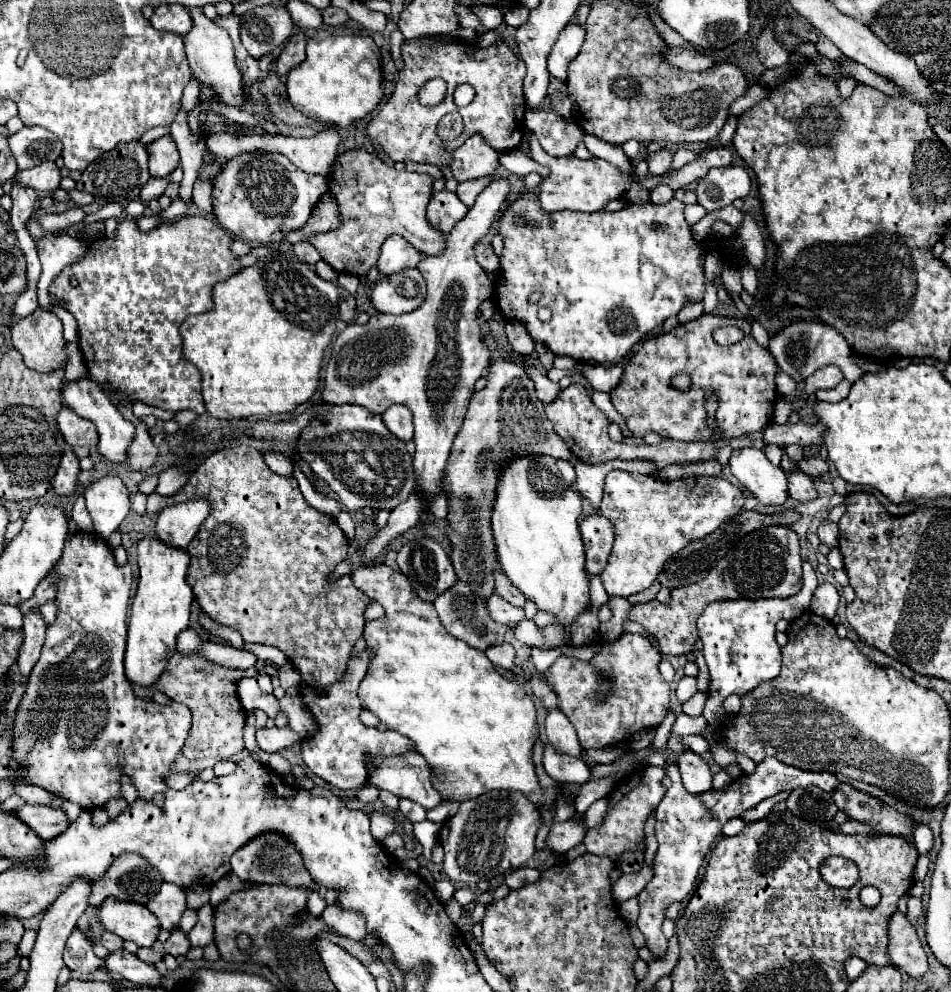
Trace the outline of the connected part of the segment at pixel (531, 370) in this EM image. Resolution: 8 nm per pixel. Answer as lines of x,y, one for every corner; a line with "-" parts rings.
526,366
526,372
528,372
528,378
534,382
536,386
536,394
538,394
538,400
542,404
552,404
556,400
556,396
560,394
560,386
556,382
552,382
548,376
544,376
540,372
540,368
536,366

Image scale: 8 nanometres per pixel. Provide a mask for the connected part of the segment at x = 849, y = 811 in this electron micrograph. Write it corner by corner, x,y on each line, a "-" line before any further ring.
840,782
834,790
832,790
832,798
838,806
838,810
846,812
848,818
854,818
866,826
870,826
872,834
896,834
906,838
908,842
912,842
912,828
914,828
914,820
912,816
898,812
896,808
884,804
882,800
860,792
856,788
852,788
850,784

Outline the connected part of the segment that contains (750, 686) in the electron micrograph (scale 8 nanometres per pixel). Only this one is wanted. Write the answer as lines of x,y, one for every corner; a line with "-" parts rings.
808,560
802,562
804,586
798,594
790,598
758,598
758,600
732,600
732,602
712,602
698,618
698,634
704,644
706,664
710,668
710,690
704,708
704,718
716,722
724,714
724,698
728,694
746,694
754,690
760,682
772,680
780,674
780,648
776,644
776,622
780,618
794,620
804,610
808,610
812,594
818,586
816,572

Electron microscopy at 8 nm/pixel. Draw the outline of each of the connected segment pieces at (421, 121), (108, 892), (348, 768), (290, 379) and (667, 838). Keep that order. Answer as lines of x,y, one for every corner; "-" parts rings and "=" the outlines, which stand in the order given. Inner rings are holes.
428,36
424,40
414,38
402,44
402,62
404,66
398,72
398,82
392,96
382,106
380,114
376,114
366,126
368,140
378,146
390,160
412,160
446,168
452,164
454,150
460,148
464,140
474,134
480,134
496,152
514,150
522,142
526,130
523,96
526,67
506,42
500,40
498,44
482,48
476,40
446,42
434,36
-
432,78
444,78
448,84
448,92
440,104
422,106
418,102
418,90
-
460,84
470,84
476,88
476,96
466,108
458,108
452,100
452,94
-
448,112
460,112
460,116
464,118
464,132
458,136
458,140
446,144
436,136
436,126
=
120,854
110,864
106,874
94,882
90,906
100,906
100,902
108,896
146,904
152,898
152,886
156,892
160,884
162,884
160,874
142,856
=
368,650
360,654
360,658
356,660
350,658
344,680
332,684
332,688
302,690
304,702
308,704
310,712
316,716
316,722
320,724
320,732
316,732
312,740
302,742
304,764
316,776
320,776
328,784
342,790
356,790
360,784
366,782
366,756
392,756
392,754
402,754
412,748
412,742
408,738
394,732
380,732
376,728
366,728
358,720
362,704
356,692
358,692
360,680
364,678
366,668
368,668
=
272,252
268,256
262,256
256,260
256,264
242,268
240,272
236,272
234,276
230,276
224,282
218,282
212,288
212,300
214,300
214,308
208,312
202,312
198,316
188,316
182,326
180,326
180,336
182,336
182,350
184,350
184,358
194,364
200,374
202,374
202,396
204,396
204,408
210,416
214,418
244,418
244,416
270,416
270,414
282,414
282,412
292,412
298,404
304,404
306,400
312,398
316,386
318,386
318,378
320,378
320,364
322,364
322,356
326,346
332,340
332,334
336,330
336,320
338,320
338,286
322,280
308,264
300,262
296,256
286,254
286,252
=
764,758
754,774
744,774
736,778
726,790
710,790
702,794
690,794
680,780
680,772
676,764
668,764
664,768
666,776
672,780
670,790
666,790
660,808
656,808
656,838
658,838
658,852
654,858
654,876
646,884
646,888
636,896
640,902
640,916
636,926
646,936
646,946
662,958
668,948
668,940
662,934
664,912
672,902
684,900
698,876
698,868
704,862
706,852
710,850
716,836
722,832
722,826
738,818
742,812
758,806
764,798
776,796
778,792
794,790
794,786
804,786
804,776
812,778
812,772
804,772
794,766
786,766
776,758

